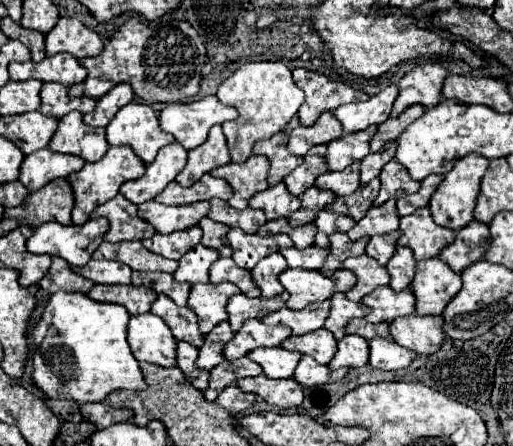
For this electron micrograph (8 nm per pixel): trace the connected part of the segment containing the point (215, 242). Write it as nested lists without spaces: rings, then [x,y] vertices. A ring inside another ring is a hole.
[[[203,217],[203,219],[199,221],[199,227],[203,229],[203,239],[201,239],[201,243],[203,243],[205,247],[217,249],[217,251],[221,253],[221,257],[231,257],[233,251],[231,251],[229,243],[227,243],[227,231],[229,231],[227,225],[217,223],[217,221],[209,219],[209,217]]]

